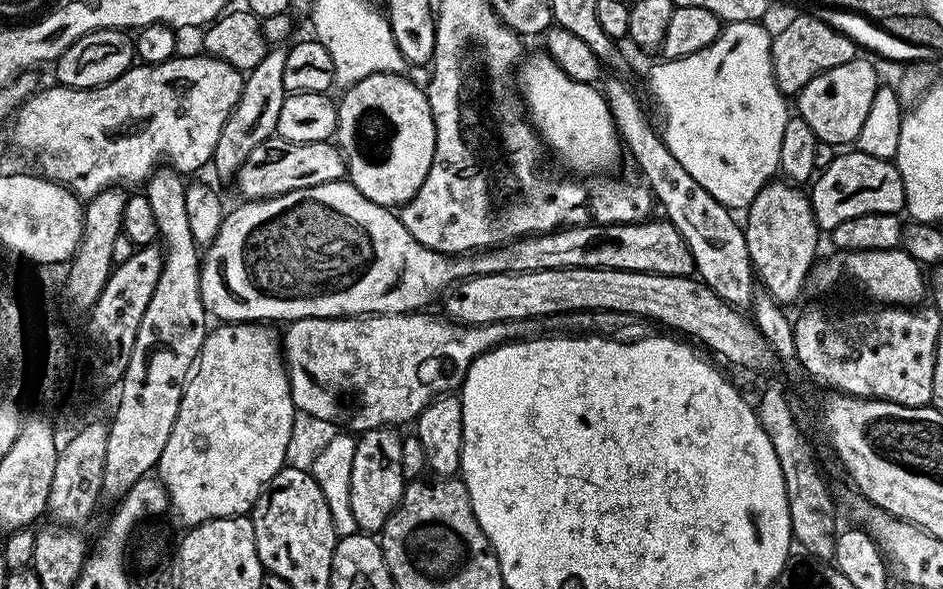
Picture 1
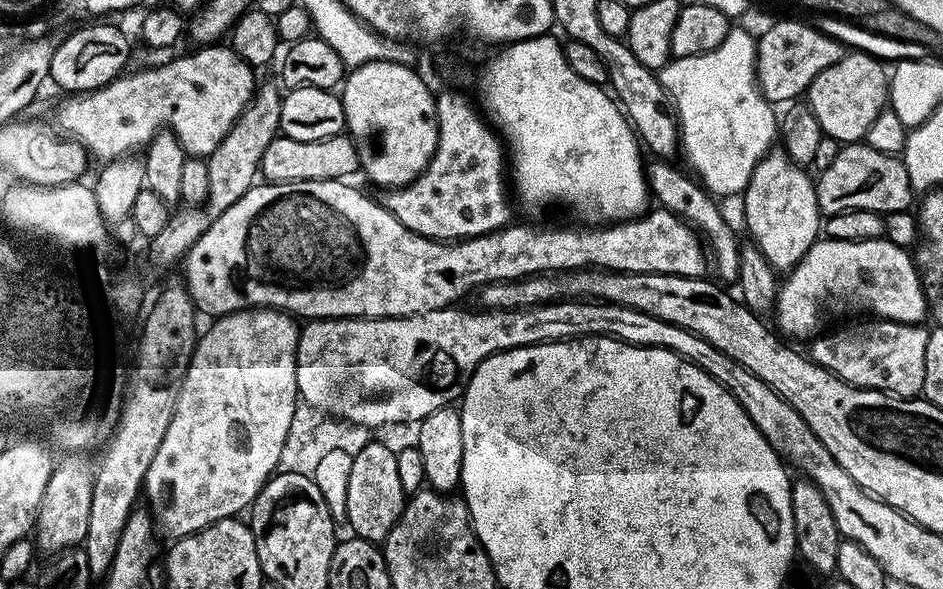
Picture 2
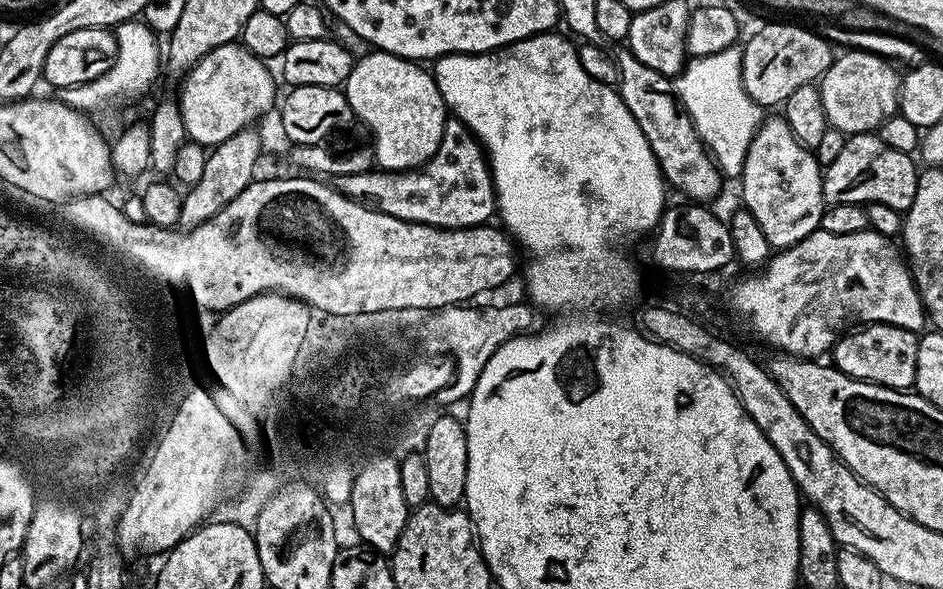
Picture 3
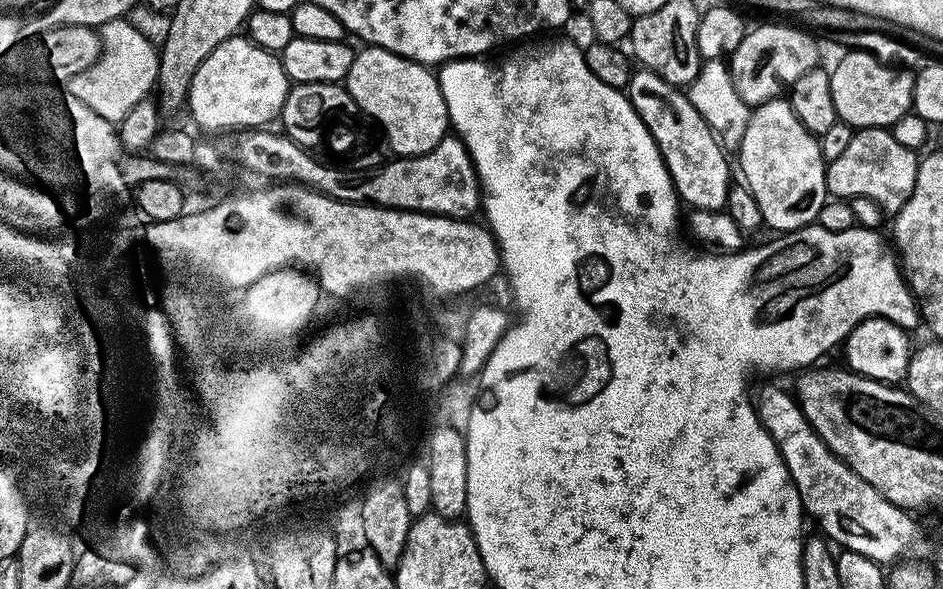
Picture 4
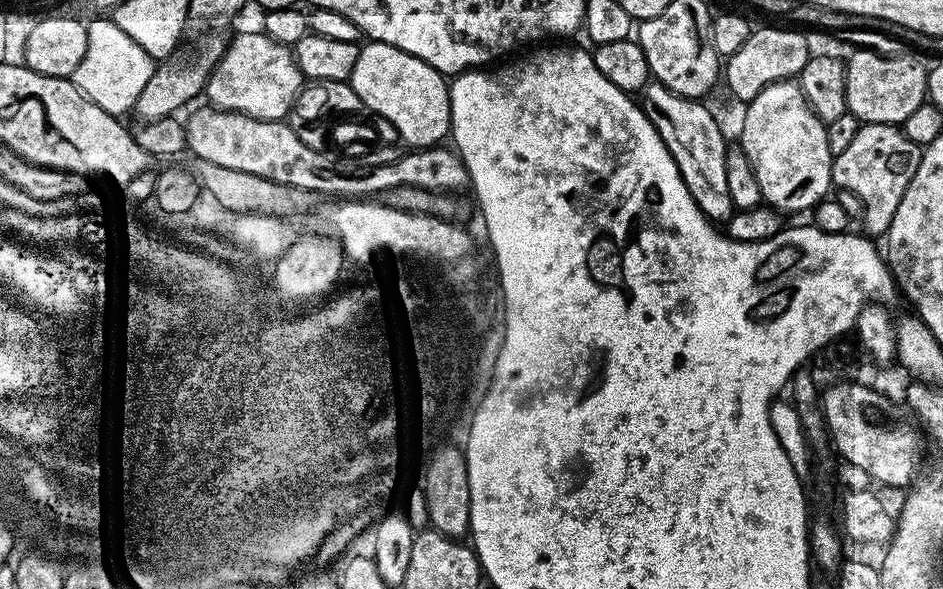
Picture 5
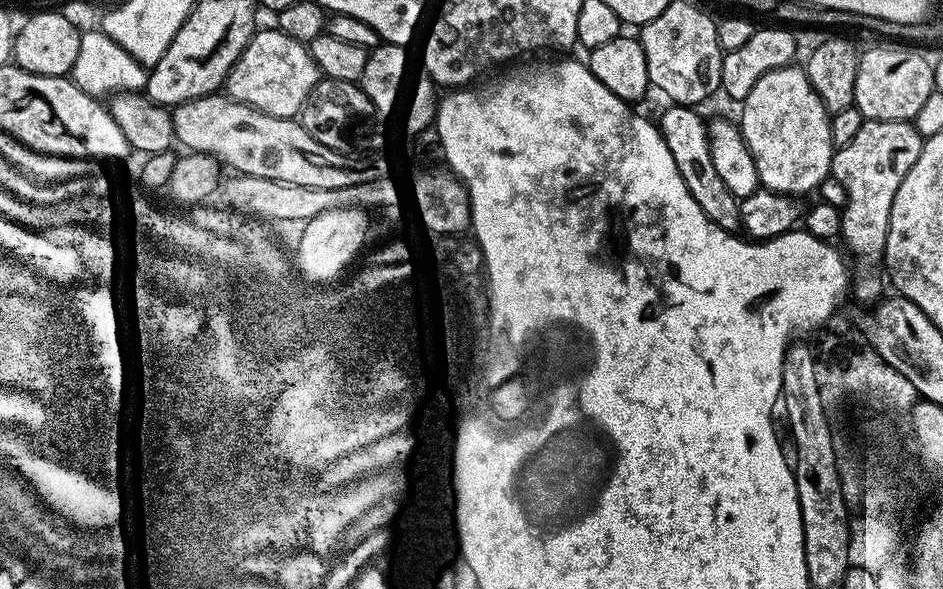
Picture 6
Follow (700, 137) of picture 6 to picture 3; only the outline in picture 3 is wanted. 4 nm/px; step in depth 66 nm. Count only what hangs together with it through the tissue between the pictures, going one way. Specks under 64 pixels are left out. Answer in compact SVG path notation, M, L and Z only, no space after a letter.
M627 50L615 53L616 79L622 102L626 102L626 110L634 114L634 122L646 134L646 142L650 142L650 150L658 162L660 172L669 185L672 184L687 199L692 202L712 202L720 192L722 173L716 167L705 148L700 135L696 132L690 114L684 108L684 103L676 95L676 85L671 79L658 70L650 70L650 66L642 66L638 58Z

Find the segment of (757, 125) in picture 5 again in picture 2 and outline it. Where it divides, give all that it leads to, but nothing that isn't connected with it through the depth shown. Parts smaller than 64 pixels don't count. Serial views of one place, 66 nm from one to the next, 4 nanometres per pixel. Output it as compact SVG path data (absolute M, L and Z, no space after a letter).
M772 150L760 160L748 187L742 193L744 220L748 223L747 235L776 270L795 268L797 262L810 250L810 246L816 243L822 232L822 213L816 197L816 185L813 177L808 177L804 172L807 171L801 165L795 164L786 151Z

